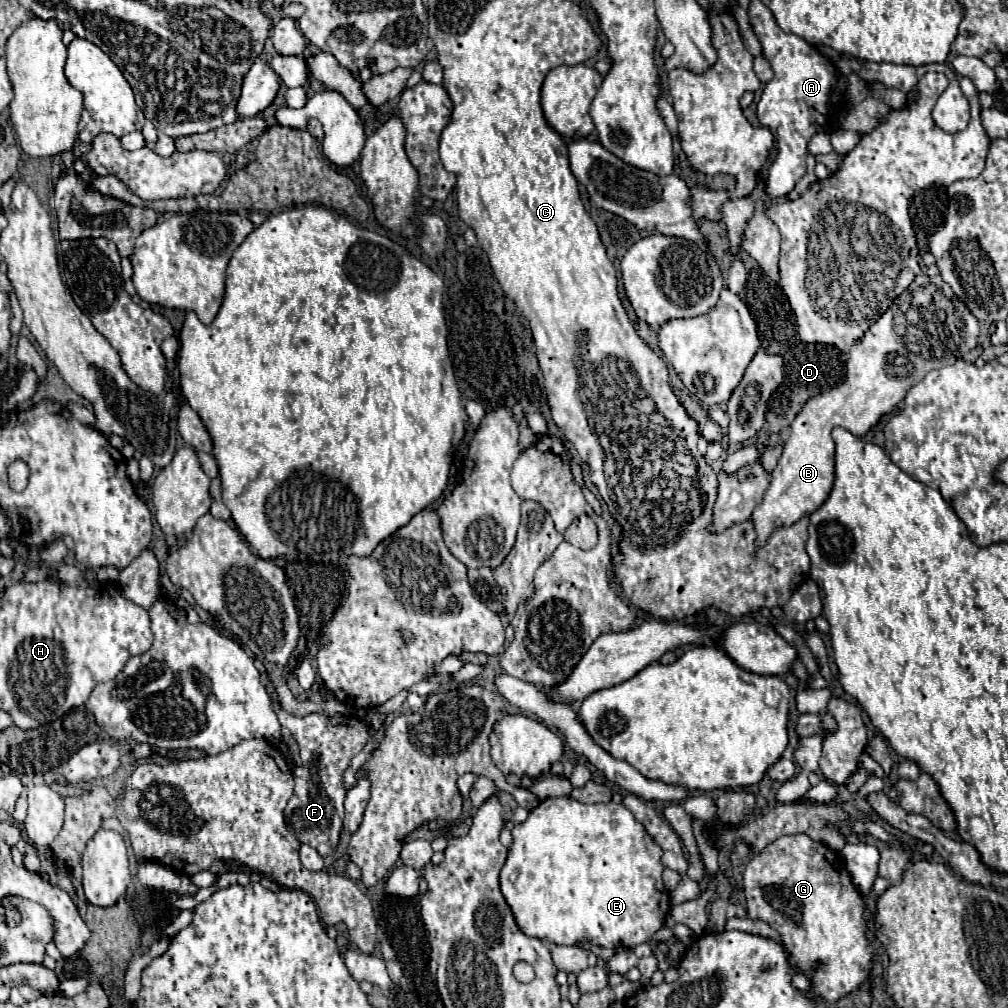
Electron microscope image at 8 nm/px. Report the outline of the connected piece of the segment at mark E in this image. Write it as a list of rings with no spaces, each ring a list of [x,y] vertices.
[[[555,797],[555,799],[543,799],[527,817],[525,823],[519,823],[513,827],[513,845],[509,847],[509,857],[501,869],[501,893],[507,901],[507,905],[513,911],[515,923],[517,927],[535,939],[541,941],[549,941],[555,945],[577,945],[581,941],[589,941],[591,945],[599,945],[599,947],[607,947],[607,949],[615,949],[615,947],[637,947],[641,943],[651,941],[651,937],[663,927],[665,923],[665,915],[669,911],[669,897],[667,893],[657,885],[657,879],[661,879],[663,873],[663,863],[661,863],[661,847],[657,843],[653,843],[653,839],[647,835],[645,827],[633,817],[633,813],[619,803],[579,803],[571,797]]]

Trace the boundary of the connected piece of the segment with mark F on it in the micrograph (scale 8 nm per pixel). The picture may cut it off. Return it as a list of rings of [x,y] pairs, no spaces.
[[[280,709],[277,712],[279,723],[291,731],[299,745],[301,765],[295,767],[295,791],[289,799],[283,815],[289,831],[301,841],[319,851],[319,855],[327,857],[339,843],[339,835],[343,829],[343,799],[345,799],[345,783],[343,773],[349,767],[351,759],[363,749],[369,737],[369,727],[365,721],[347,715],[327,717],[321,713],[309,713],[303,717],[295,717]]]

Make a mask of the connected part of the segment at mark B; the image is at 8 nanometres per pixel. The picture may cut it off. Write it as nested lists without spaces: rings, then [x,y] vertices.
[[[915,277],[851,349],[847,379],[829,393],[807,401],[803,411],[791,423],[791,433],[785,441],[783,455],[773,469],[771,485],[751,517],[757,531],[755,545],[765,545],[775,529],[797,523],[803,515],[813,513],[825,503],[835,479],[833,427],[843,427],[853,435],[863,437],[885,413],[893,411],[905,399],[907,391],[931,369],[955,363],[977,347],[977,339],[977,317],[949,289],[949,285],[943,295],[929,277]]]

